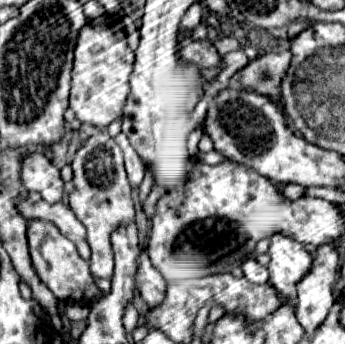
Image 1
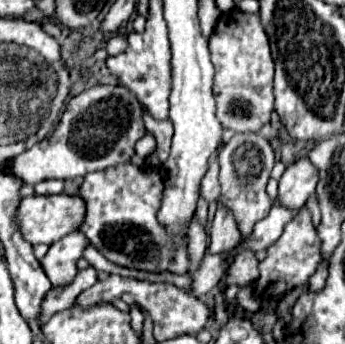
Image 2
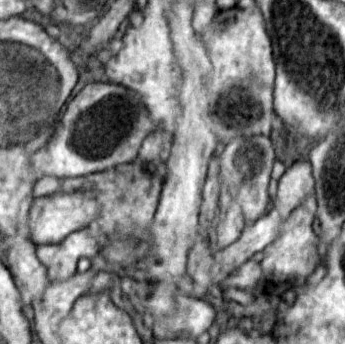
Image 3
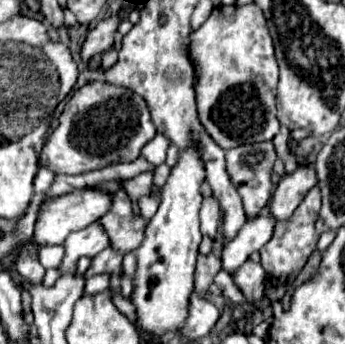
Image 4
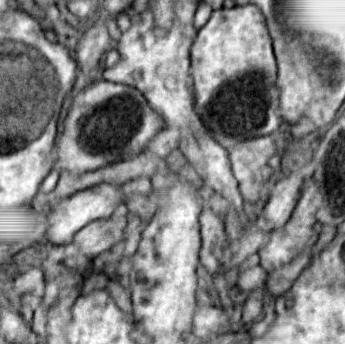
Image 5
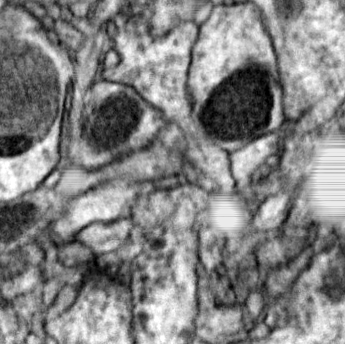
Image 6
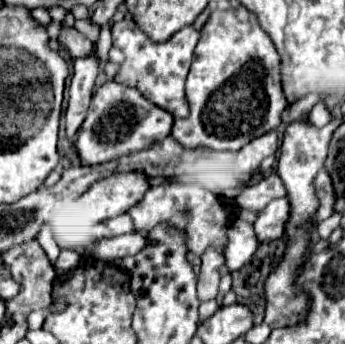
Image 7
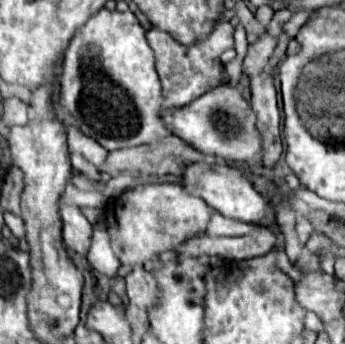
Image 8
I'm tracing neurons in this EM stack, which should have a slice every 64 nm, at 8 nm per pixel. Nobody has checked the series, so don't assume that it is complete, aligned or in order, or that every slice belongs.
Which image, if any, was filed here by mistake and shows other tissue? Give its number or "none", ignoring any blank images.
none

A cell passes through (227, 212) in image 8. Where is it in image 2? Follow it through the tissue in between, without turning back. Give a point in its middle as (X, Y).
(42, 220)

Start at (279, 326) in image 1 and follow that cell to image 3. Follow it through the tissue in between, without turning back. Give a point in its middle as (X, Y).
(102, 341)

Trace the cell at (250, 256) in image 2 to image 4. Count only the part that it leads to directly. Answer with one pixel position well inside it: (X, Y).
(252, 279)

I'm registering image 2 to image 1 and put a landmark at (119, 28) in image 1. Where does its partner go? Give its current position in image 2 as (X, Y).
(225, 28)

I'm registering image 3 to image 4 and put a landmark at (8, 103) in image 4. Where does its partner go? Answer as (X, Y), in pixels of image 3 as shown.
(12, 107)

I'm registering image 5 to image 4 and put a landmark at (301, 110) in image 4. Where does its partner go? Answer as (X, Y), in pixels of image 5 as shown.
(298, 105)

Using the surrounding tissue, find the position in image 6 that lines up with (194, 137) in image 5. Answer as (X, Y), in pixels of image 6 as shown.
(194, 138)

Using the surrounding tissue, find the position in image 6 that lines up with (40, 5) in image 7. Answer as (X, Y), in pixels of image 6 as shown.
(42, 4)

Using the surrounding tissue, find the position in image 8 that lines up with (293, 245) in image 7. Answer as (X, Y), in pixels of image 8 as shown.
(51, 245)

